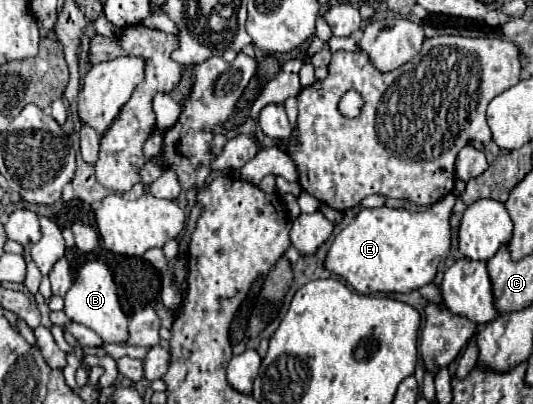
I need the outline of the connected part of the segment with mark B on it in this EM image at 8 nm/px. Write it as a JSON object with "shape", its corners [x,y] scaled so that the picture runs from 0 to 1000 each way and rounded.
{"shape":[[[165,646],[154,656],[154,666],[146,671],[146,686],[143,686],[139,705],[131,710],[131,720],[124,725],[120,745],[124,745],[124,760],[120,760],[124,780],[139,800],[161,804],[173,819],[180,819],[191,834],[195,854],[206,854],[206,849],[233,854],[240,844],[240,790],[225,765],[210,681],[191,646]]]}

